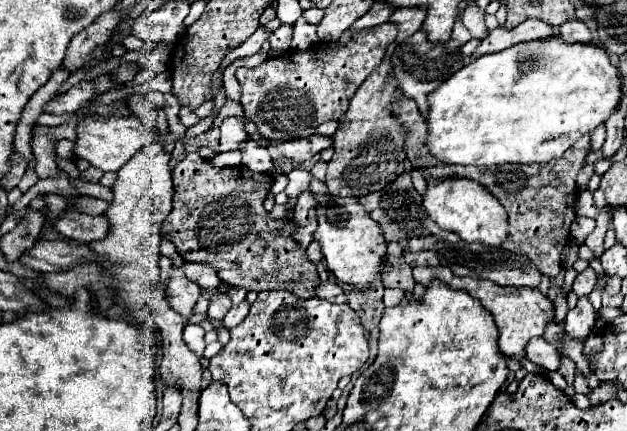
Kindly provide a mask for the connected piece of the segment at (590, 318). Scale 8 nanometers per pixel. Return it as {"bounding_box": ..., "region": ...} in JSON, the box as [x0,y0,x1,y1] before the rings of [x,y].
{"bounding_box":[564,296,596,340],"region":[[[588,296],[580,298],[574,310],[568,310],[568,316],[564,320],[564,330],[574,340],[586,340],[596,324],[596,310],[592,308]]]}

